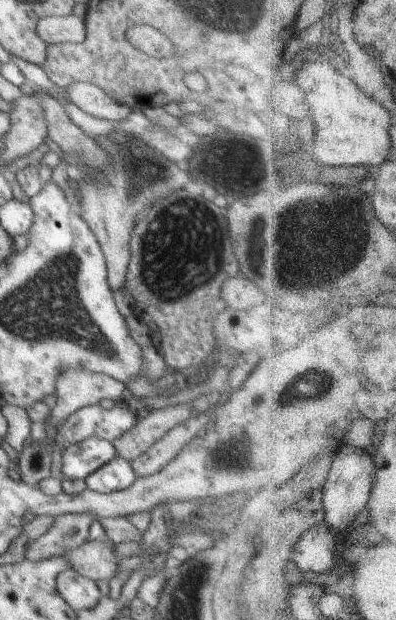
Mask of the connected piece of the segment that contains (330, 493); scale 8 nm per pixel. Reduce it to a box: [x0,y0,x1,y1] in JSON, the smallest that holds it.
[324,443,379,531]

